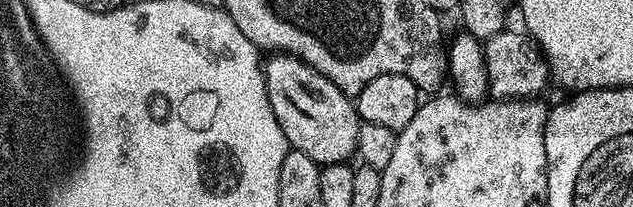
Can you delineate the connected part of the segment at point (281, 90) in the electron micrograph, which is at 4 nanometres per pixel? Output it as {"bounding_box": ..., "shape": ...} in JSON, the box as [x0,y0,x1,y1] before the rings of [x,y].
{"bounding_box":[264,52,360,167],"shape":[[[278,52],[267,57],[264,73],[272,112],[276,112],[276,120],[293,149],[304,152],[304,156],[312,156],[321,167],[337,162],[349,163],[350,157],[355,157],[360,119],[351,95],[340,92],[328,76],[316,72],[316,68],[294,54]]]}

